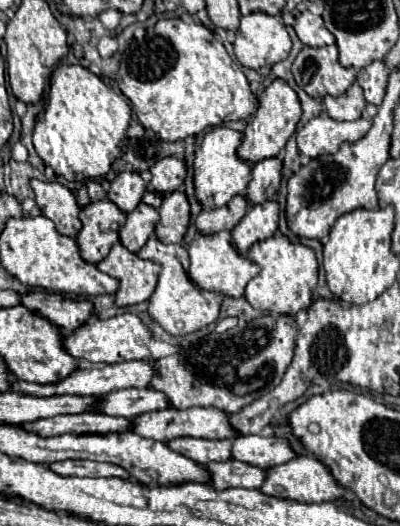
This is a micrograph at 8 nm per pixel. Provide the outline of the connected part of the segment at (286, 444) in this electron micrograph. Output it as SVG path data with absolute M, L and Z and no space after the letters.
M242 435L234 439L232 459L270 469L288 463L296 457L290 441L284 437L262 437L262 435Z

